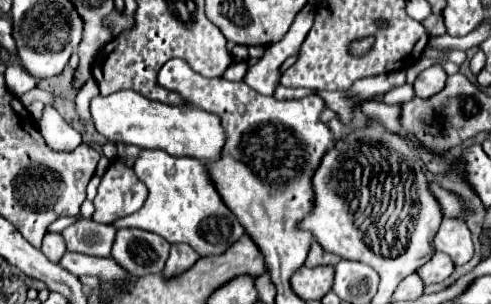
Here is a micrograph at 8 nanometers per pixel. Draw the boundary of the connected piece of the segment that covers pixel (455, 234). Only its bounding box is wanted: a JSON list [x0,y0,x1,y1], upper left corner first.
[435,219,473,265]

